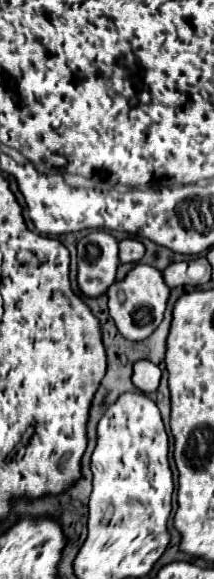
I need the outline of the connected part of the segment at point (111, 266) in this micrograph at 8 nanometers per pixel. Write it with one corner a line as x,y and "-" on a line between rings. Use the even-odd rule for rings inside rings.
91,231
77,245
77,285
83,295
99,297
115,283
117,241
107,231

